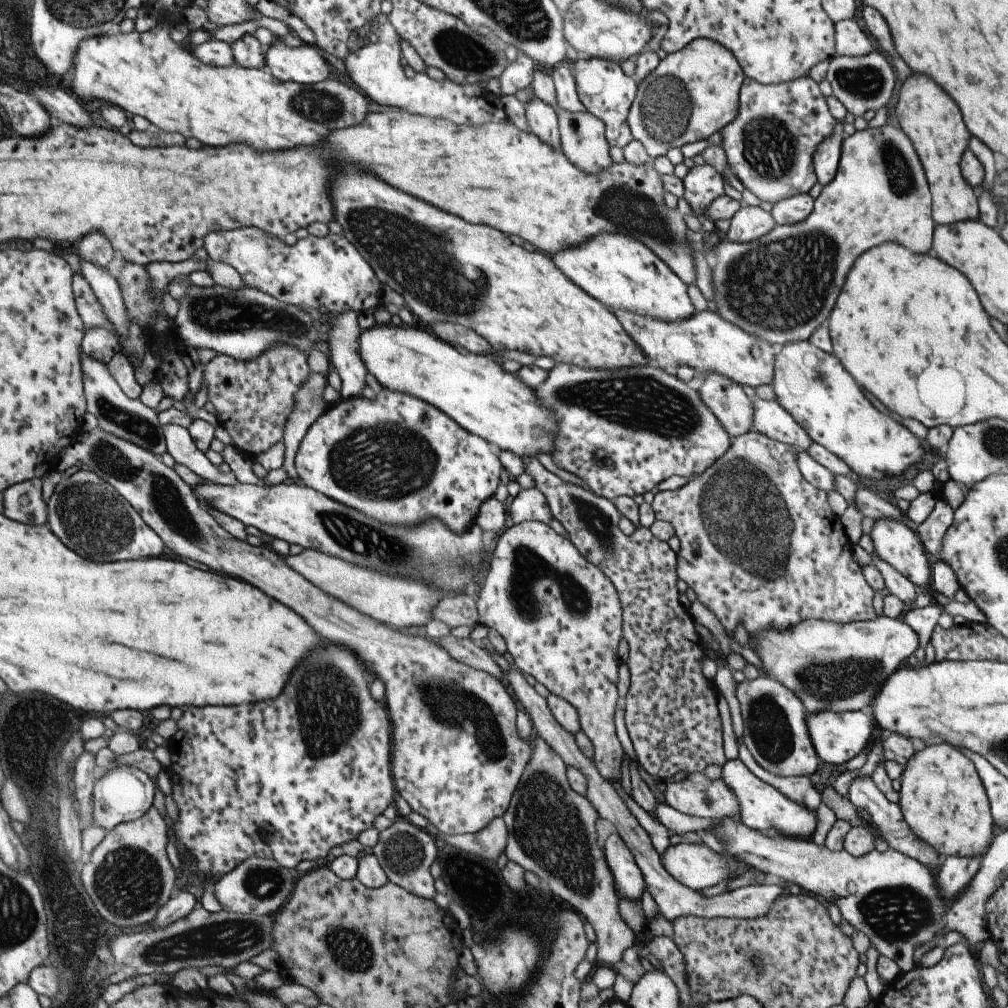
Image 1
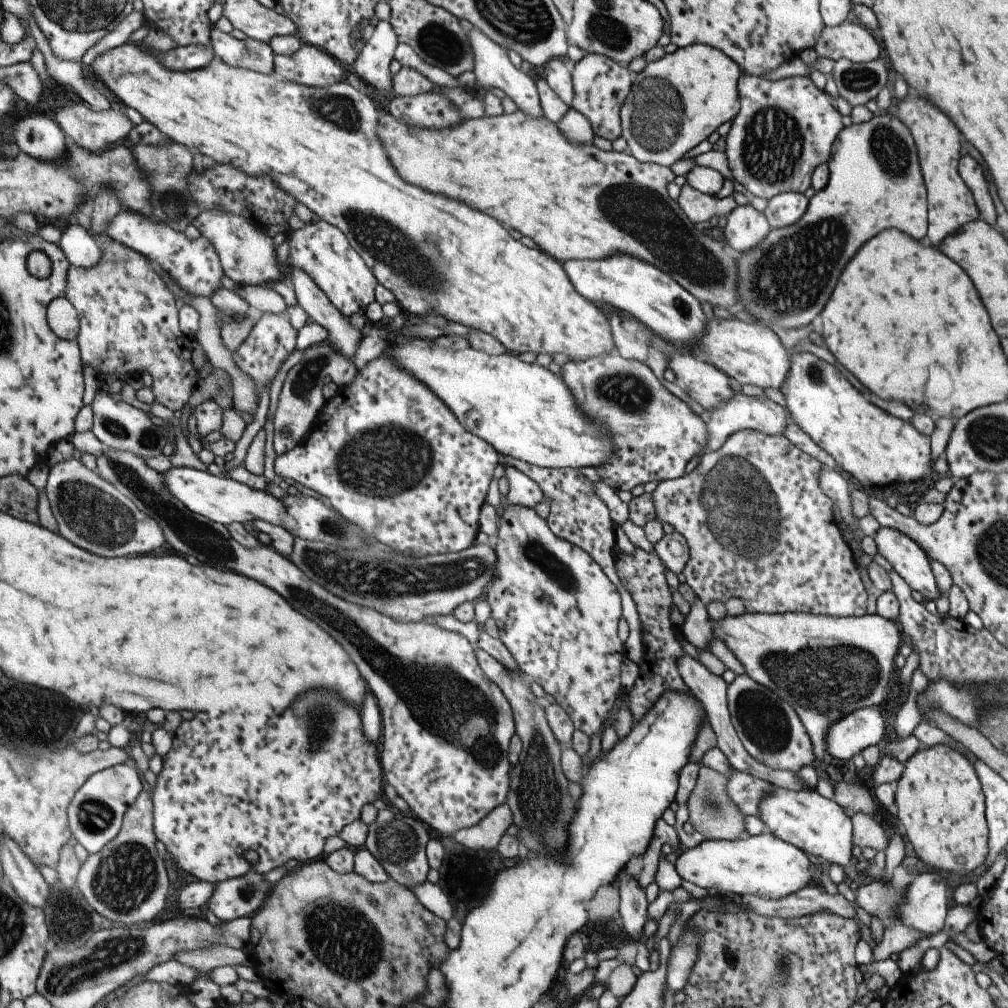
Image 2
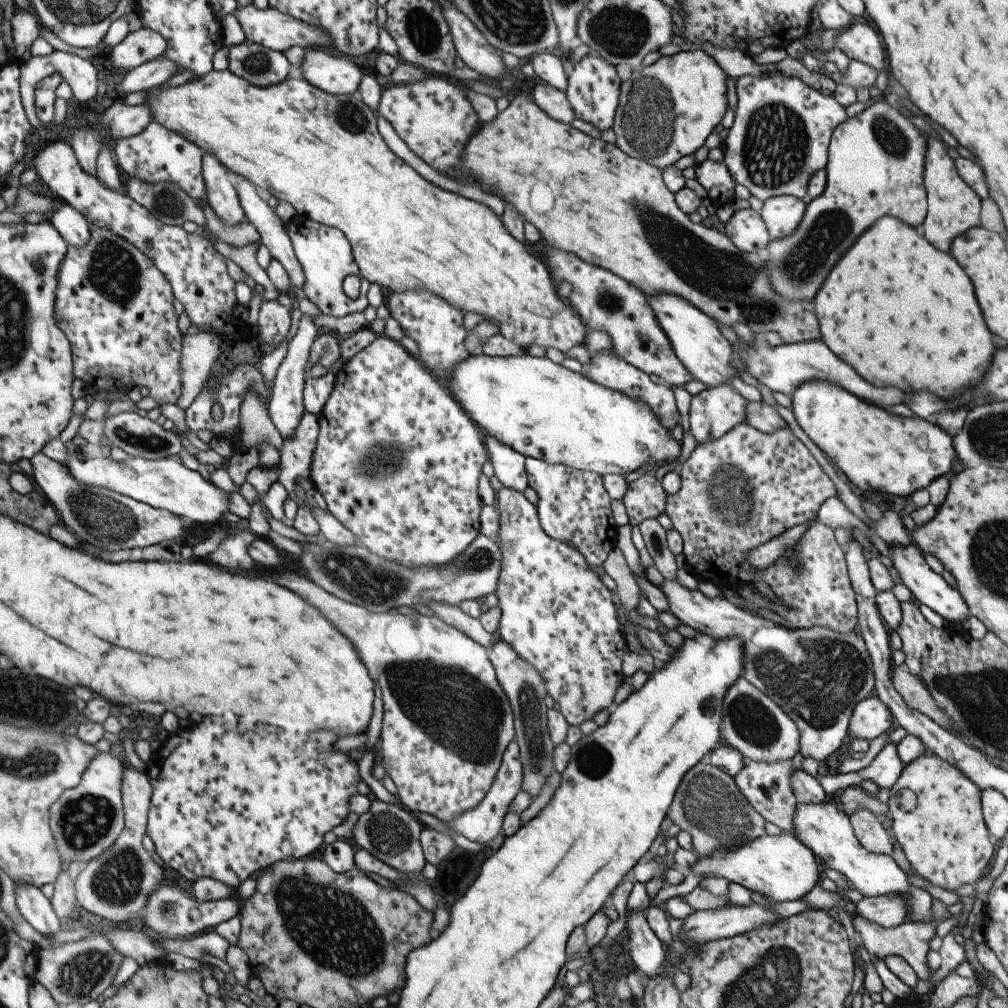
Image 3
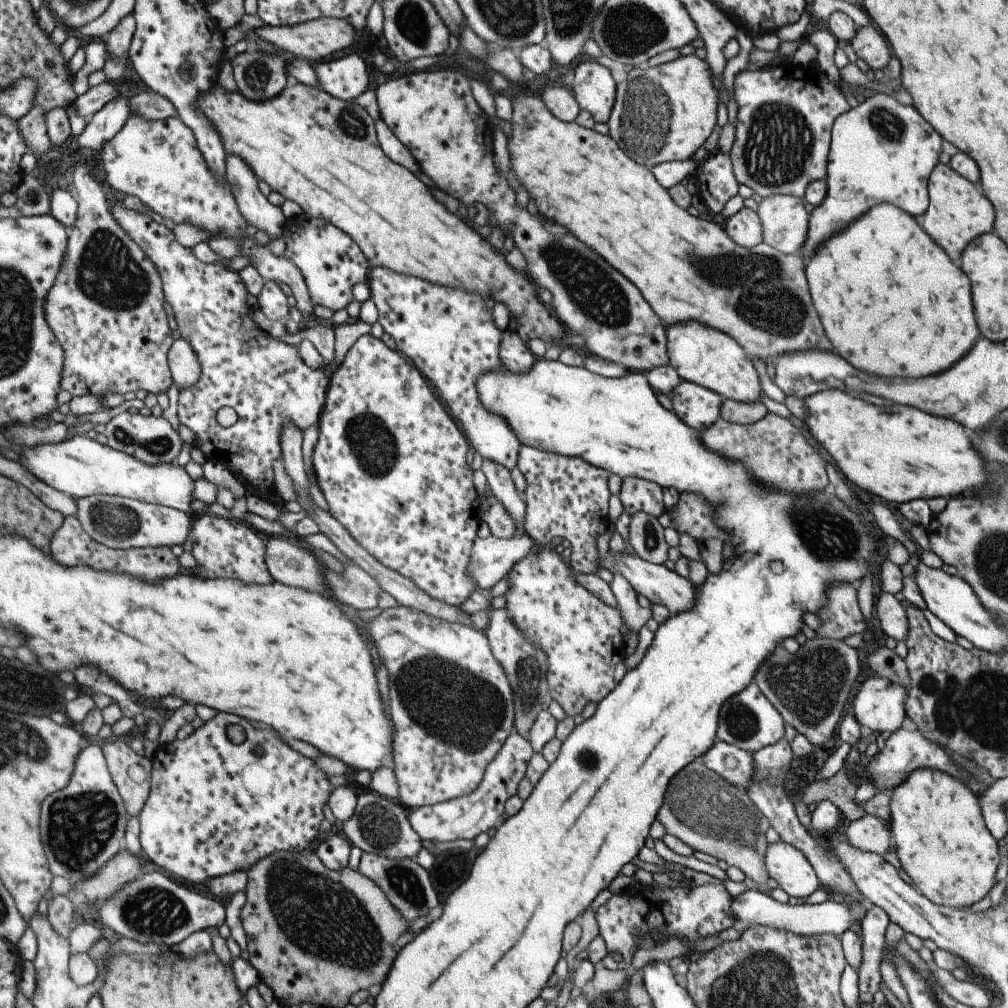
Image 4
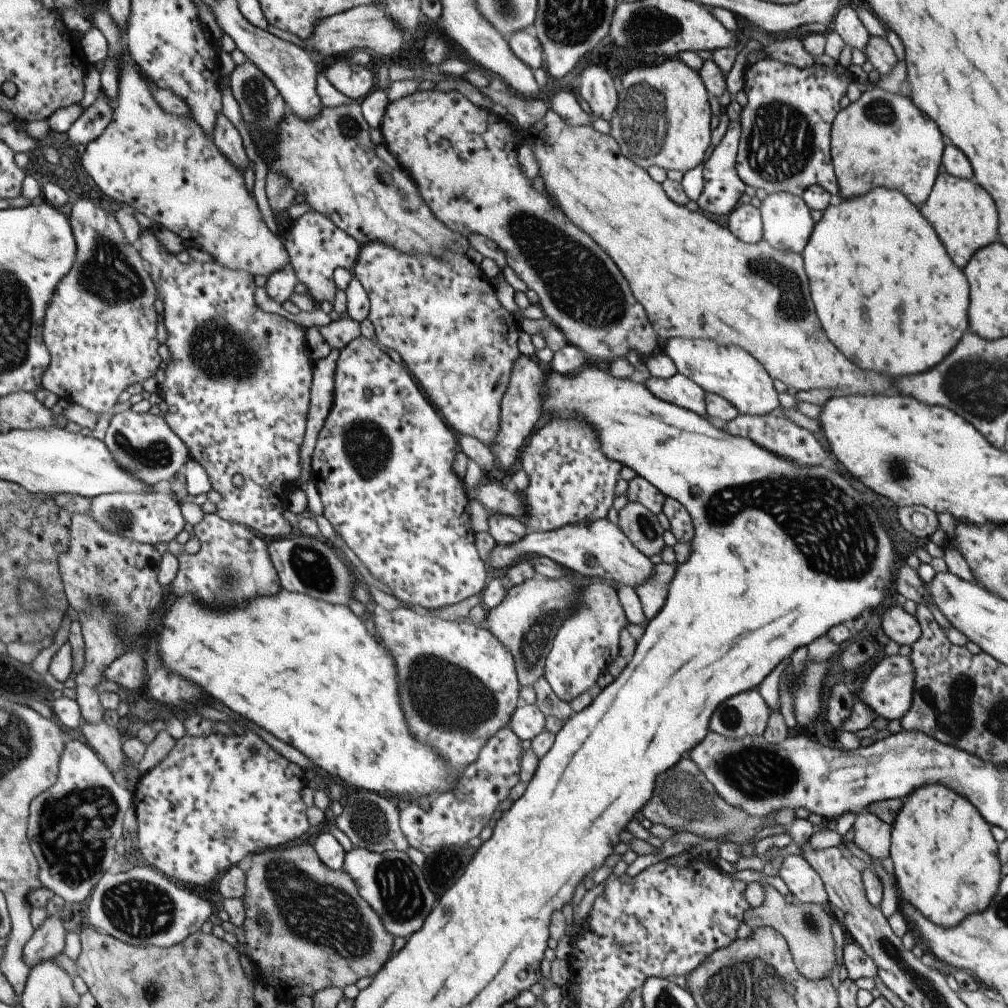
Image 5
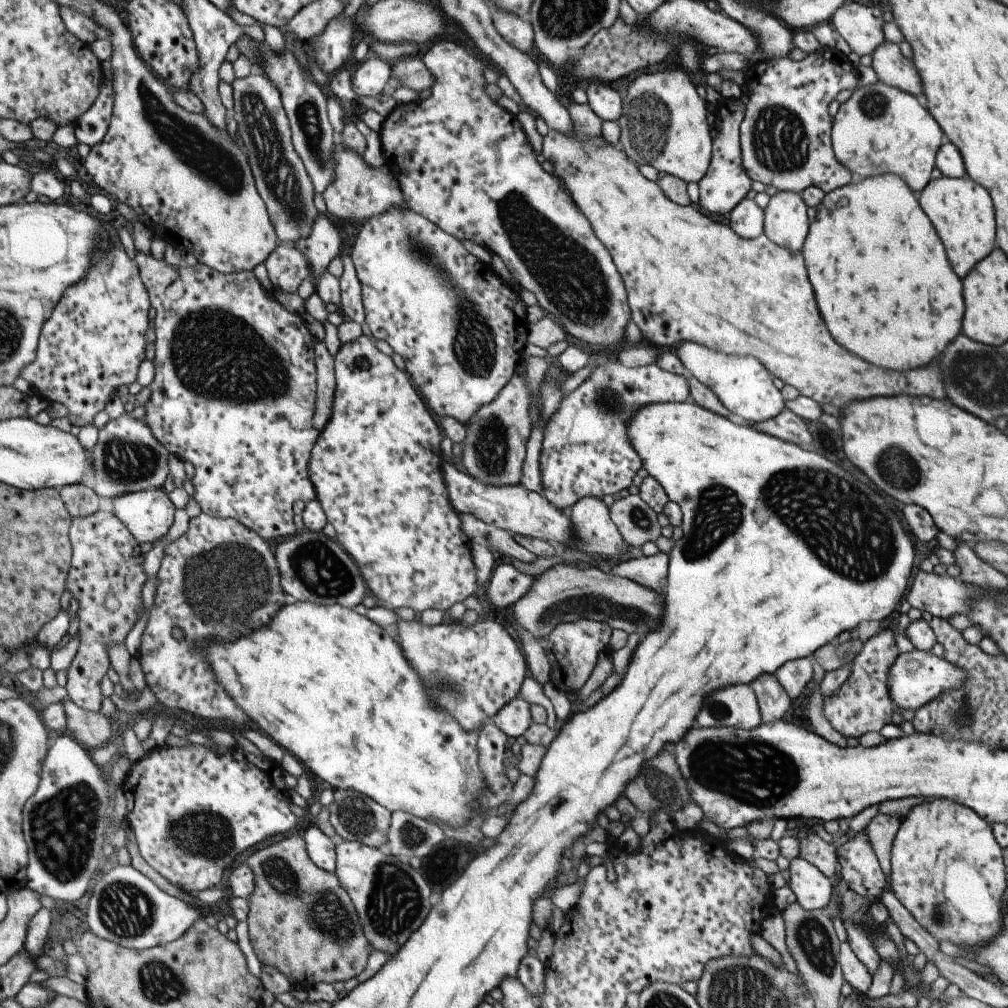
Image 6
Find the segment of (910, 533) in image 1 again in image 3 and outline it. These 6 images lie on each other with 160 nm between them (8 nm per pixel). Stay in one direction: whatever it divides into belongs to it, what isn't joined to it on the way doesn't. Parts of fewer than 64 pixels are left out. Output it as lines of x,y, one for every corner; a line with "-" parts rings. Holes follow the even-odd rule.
912,542
907,546
891,546
889,556
891,556
892,567
899,574
903,586
907,587
907,590
911,593
911,599
914,602
918,605
925,605
938,614
947,623
948,627
955,623
961,624
969,616
969,608
963,602
963,596
957,592
957,588
951,588
940,574
936,574
931,568
927,567
924,556

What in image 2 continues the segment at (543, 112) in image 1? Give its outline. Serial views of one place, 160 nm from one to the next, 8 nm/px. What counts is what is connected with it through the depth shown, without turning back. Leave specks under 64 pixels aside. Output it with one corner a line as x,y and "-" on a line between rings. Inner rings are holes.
471,29
468,33
468,41
474,54
473,73
475,76
475,88
499,88
503,90
506,96
511,98
515,106
528,117
538,119
542,116
542,108
538,99
538,94
533,80
522,73
519,69
515,69
513,64
507,58
507,51
489,40
481,31

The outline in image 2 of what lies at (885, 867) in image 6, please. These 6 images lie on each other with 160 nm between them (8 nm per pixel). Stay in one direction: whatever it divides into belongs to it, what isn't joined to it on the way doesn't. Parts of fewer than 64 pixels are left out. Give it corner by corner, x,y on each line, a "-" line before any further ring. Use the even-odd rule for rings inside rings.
857,813
850,818
850,823
852,824
853,846
859,846
861,849
867,846
876,851
886,848
889,836
879,818

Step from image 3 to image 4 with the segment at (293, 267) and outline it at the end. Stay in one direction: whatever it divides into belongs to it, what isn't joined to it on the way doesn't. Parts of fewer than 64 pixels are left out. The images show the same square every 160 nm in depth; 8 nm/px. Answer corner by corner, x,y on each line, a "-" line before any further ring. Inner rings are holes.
226,155
224,180
228,183
237,210
247,226
263,230
268,238
283,238
283,217
278,205
270,203
257,187
251,169
235,155

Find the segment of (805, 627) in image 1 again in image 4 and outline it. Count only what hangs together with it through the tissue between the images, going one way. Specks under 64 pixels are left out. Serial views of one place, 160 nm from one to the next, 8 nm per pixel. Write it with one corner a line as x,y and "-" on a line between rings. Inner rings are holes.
608,552
604,561
598,558
600,568
605,568
611,574
619,573
627,579
636,594
642,594
653,605
663,605
671,615
691,610
694,605
694,585
689,579
678,575
674,570
668,570
664,565
654,565
639,557
624,553
622,557
611,557
-
815,636
806,639
793,654
777,643
757,667
752,681
779,711
784,722
813,746
821,746
834,735
838,722
848,709
852,700
849,698
851,688
861,672
860,664
855,648
842,640

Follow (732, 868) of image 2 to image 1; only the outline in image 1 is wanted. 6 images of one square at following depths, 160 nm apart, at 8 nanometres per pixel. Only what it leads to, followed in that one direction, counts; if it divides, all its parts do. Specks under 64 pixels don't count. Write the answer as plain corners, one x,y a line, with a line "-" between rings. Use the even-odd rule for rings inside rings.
686,842
667,845
659,855
660,864
679,884
697,891
732,877
720,855
705,845

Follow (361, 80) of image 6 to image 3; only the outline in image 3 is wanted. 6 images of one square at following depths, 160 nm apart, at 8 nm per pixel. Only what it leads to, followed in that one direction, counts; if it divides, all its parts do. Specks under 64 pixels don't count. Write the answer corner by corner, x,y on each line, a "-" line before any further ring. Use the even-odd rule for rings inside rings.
307,48
297,71
298,73
296,74
306,82
309,82
309,84
315,86
318,90
331,95
347,96
353,94
359,88
359,82
363,78
361,68
351,58
347,56
335,56
335,54
327,52
326,49
320,48

